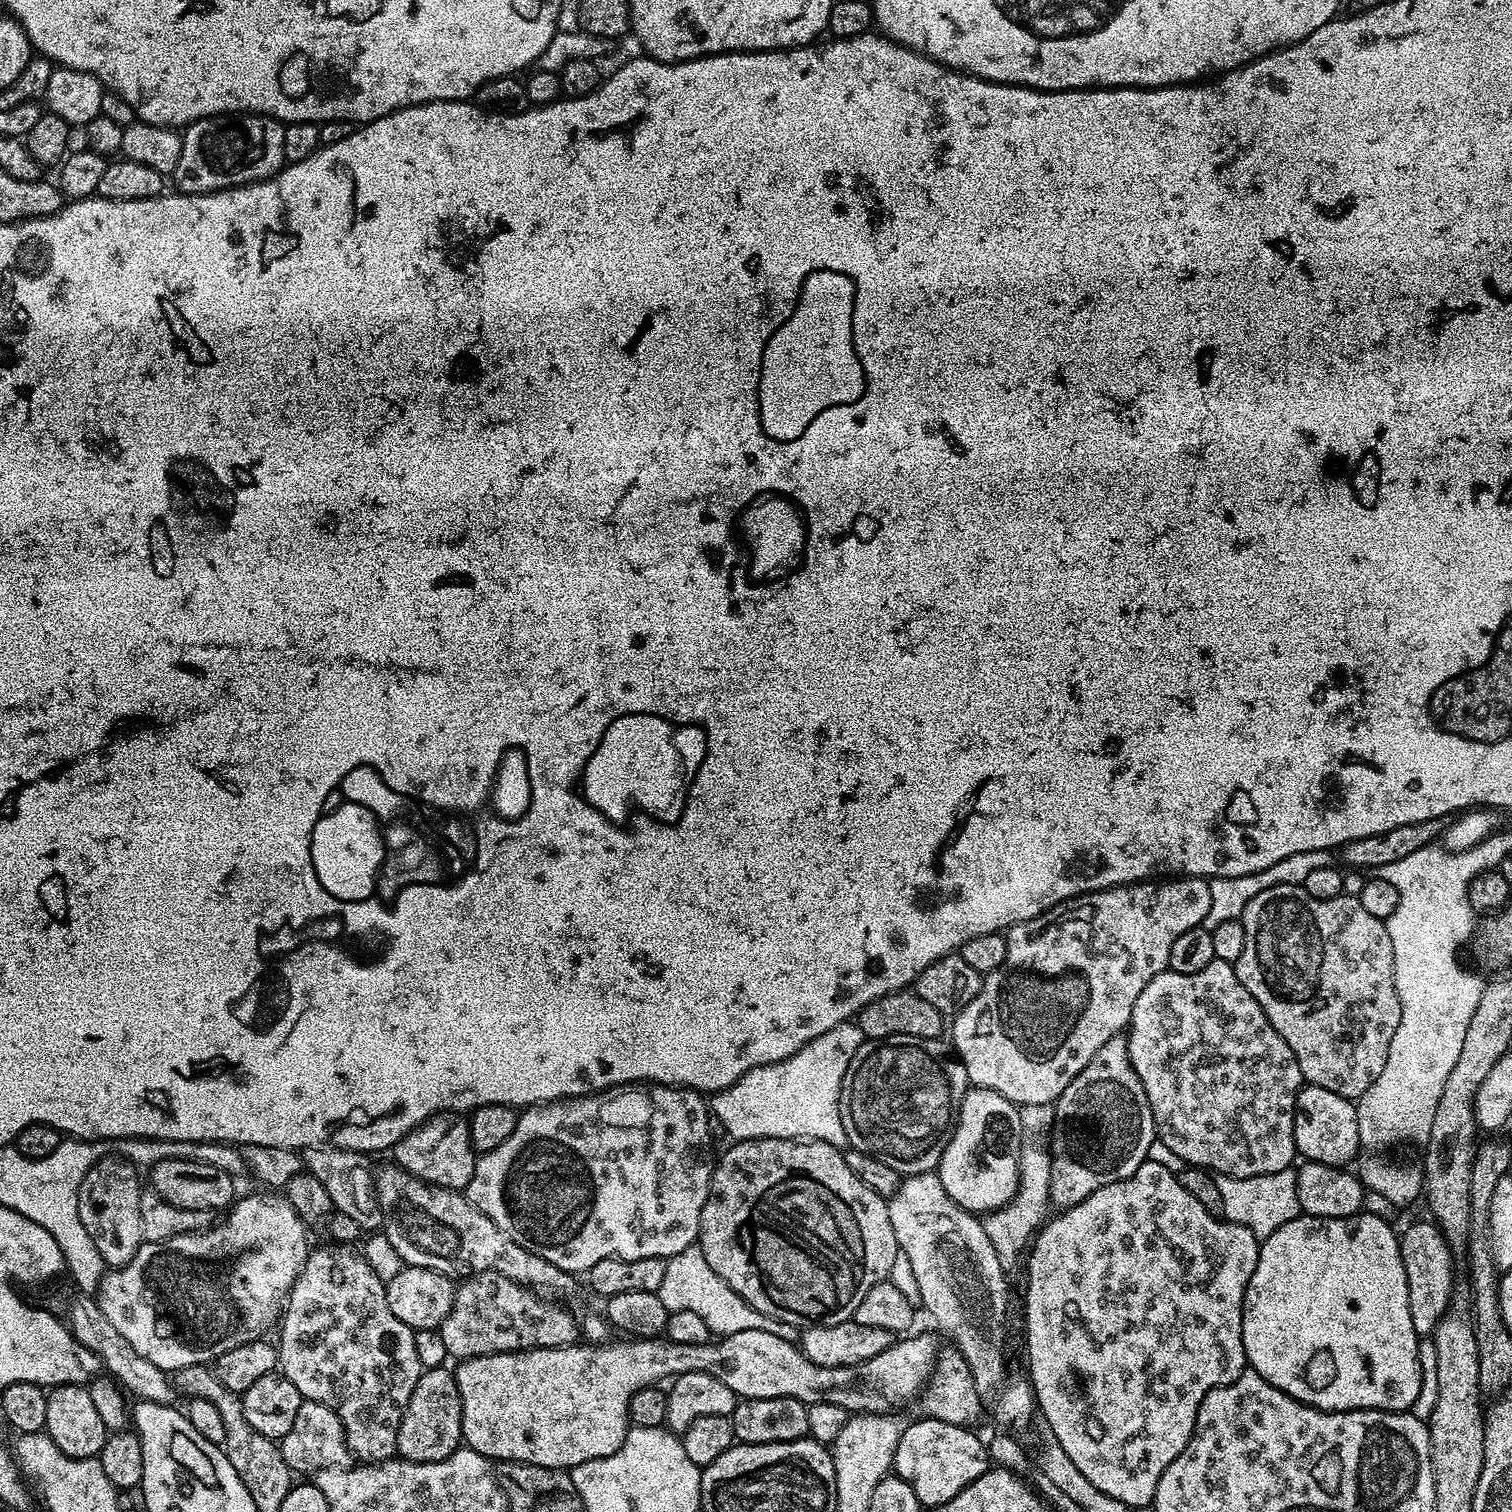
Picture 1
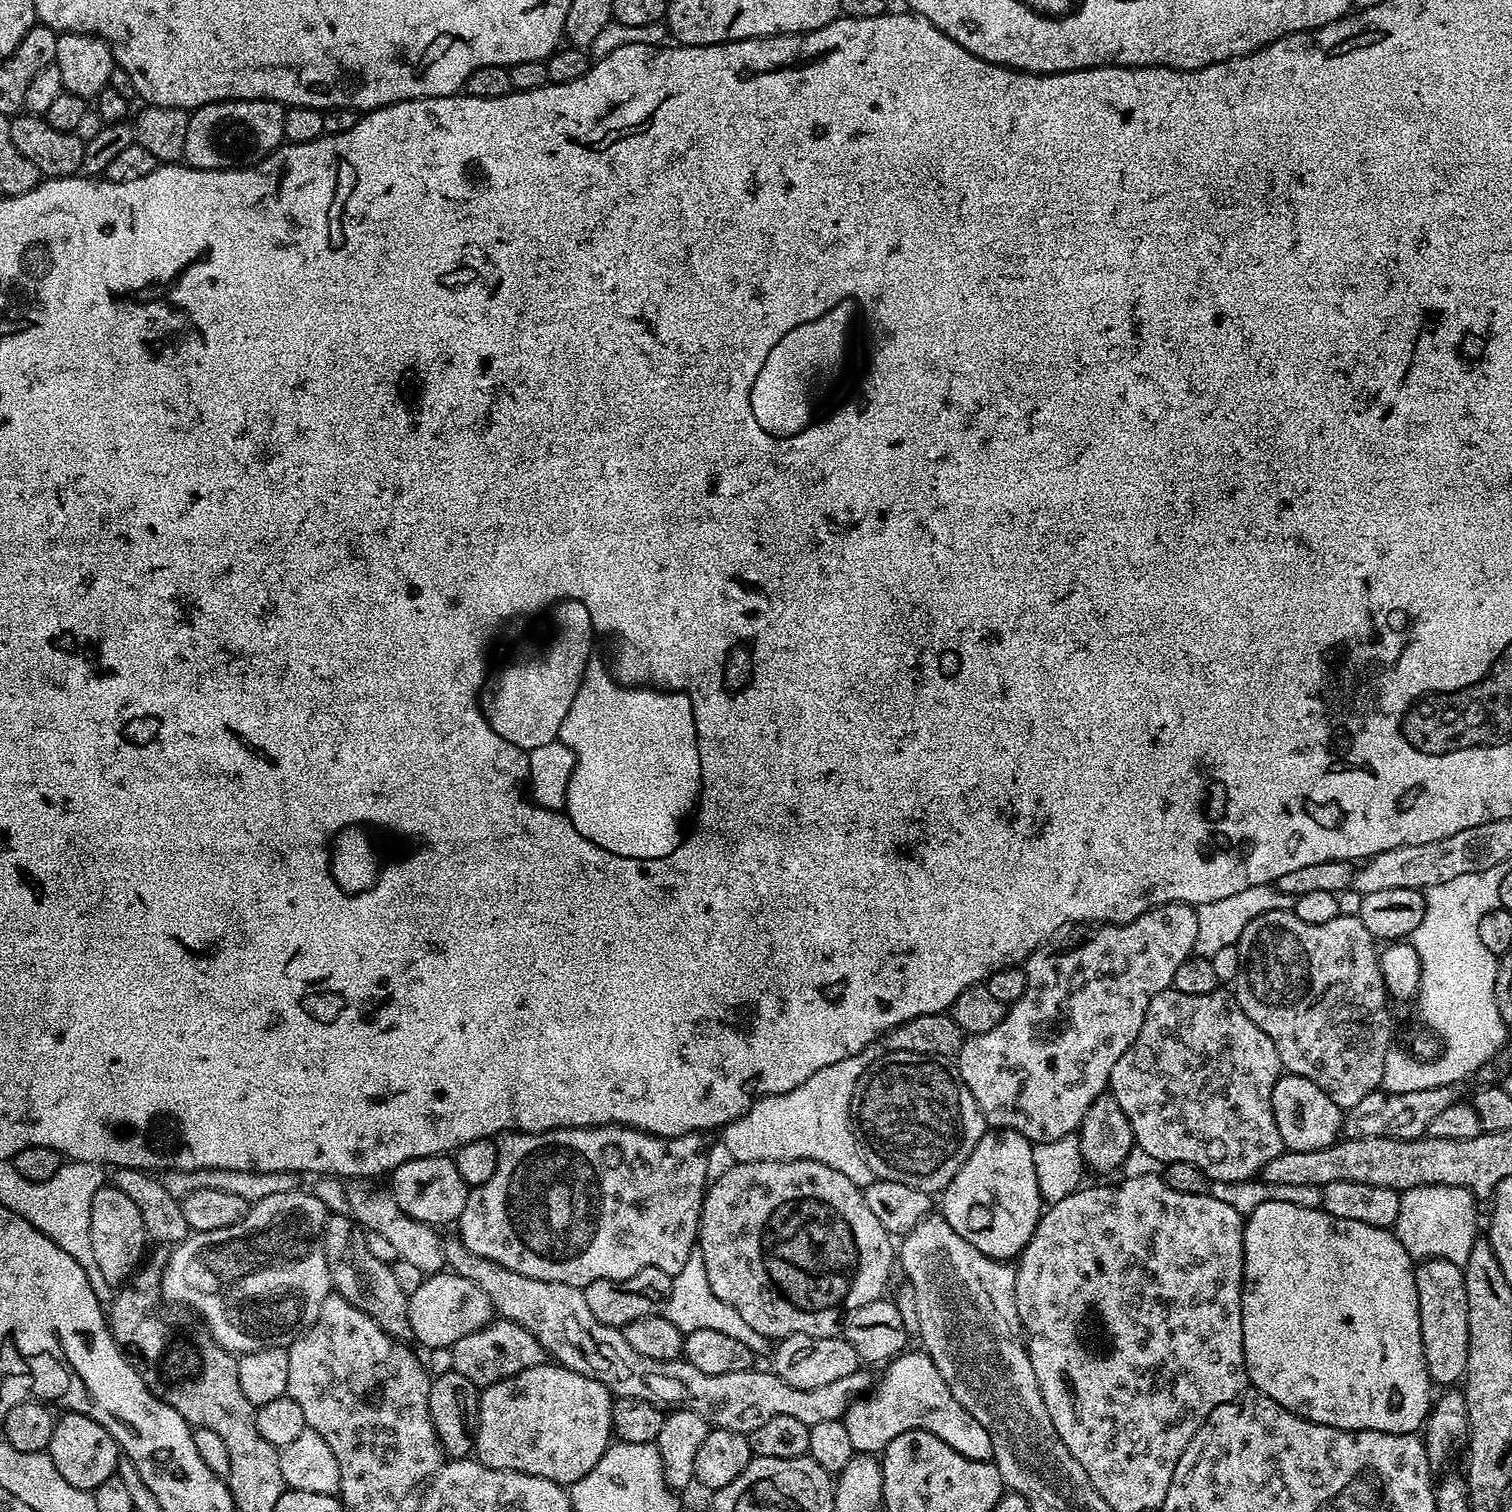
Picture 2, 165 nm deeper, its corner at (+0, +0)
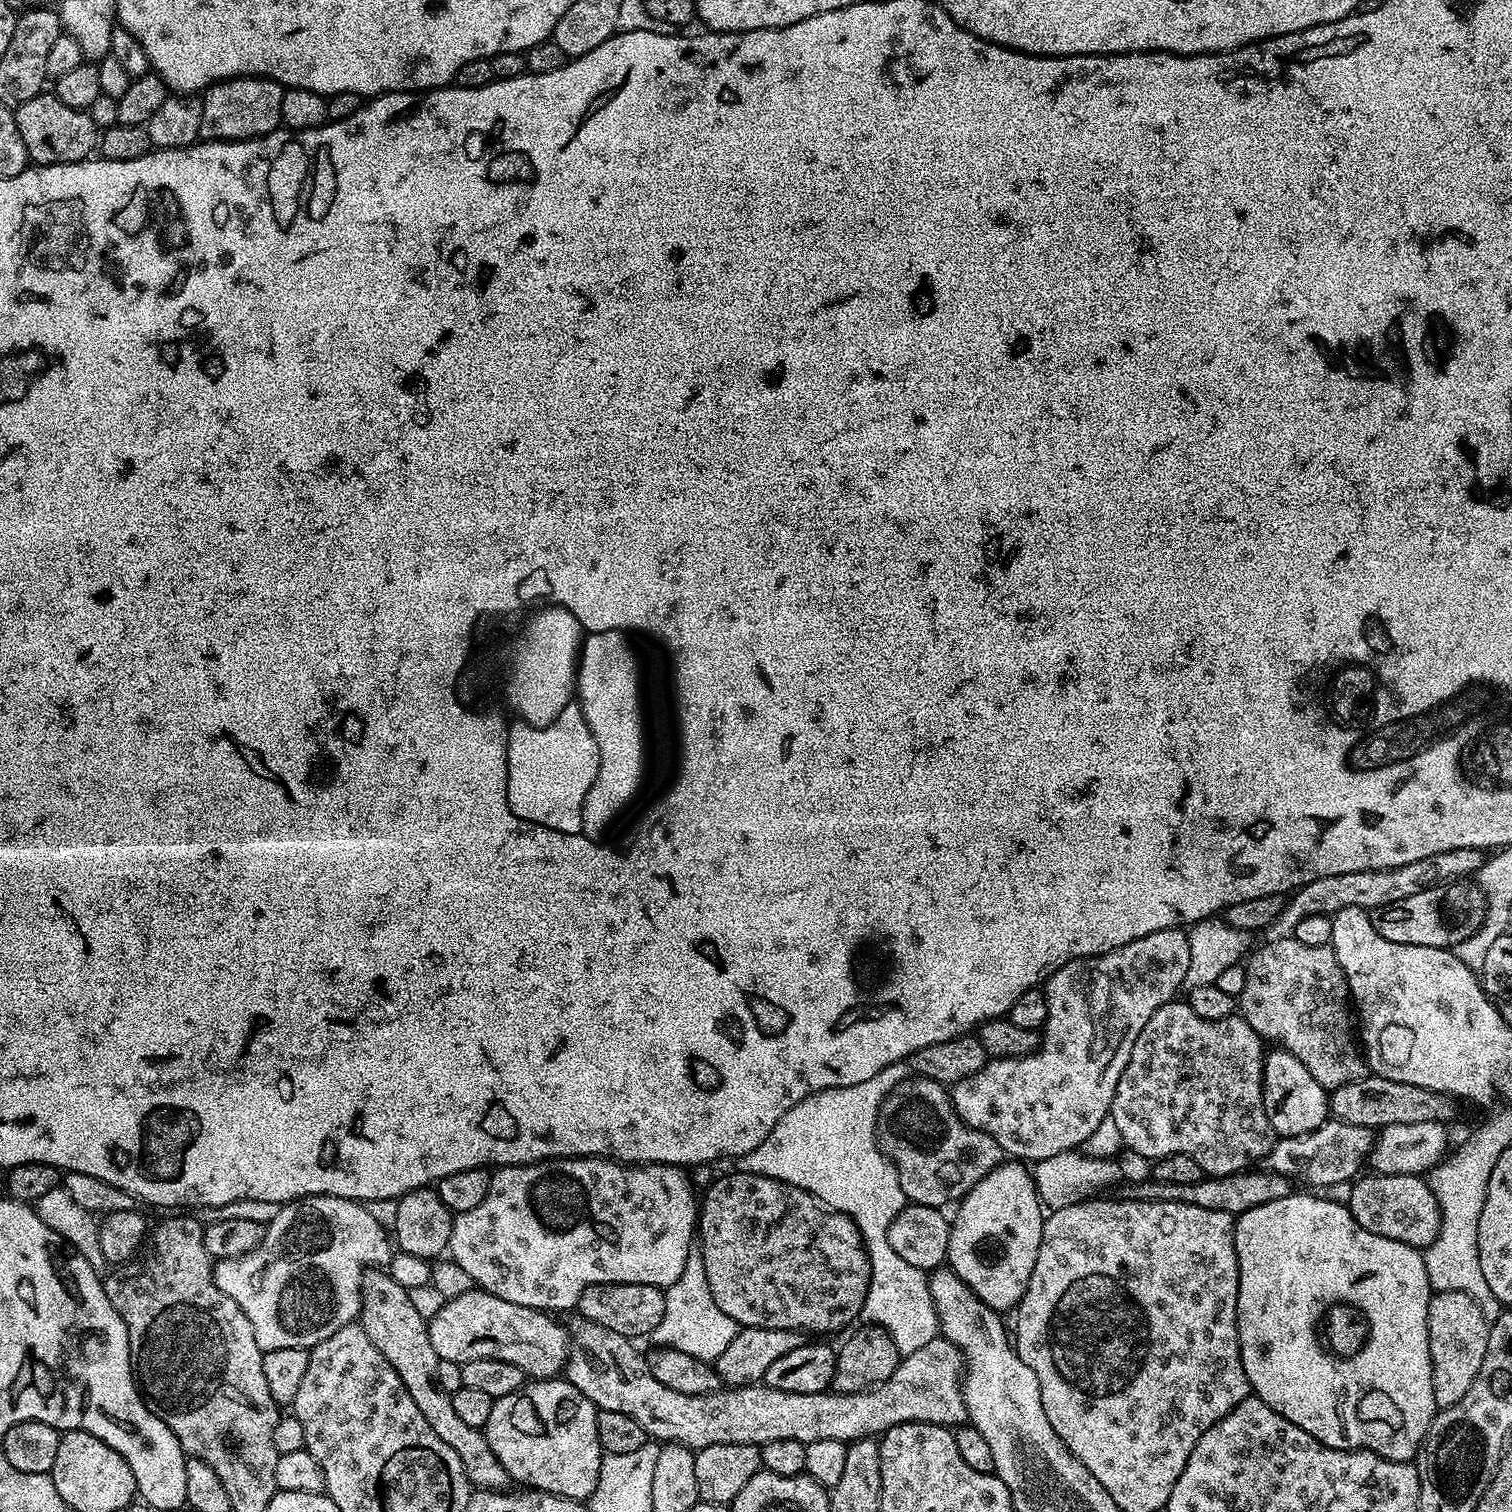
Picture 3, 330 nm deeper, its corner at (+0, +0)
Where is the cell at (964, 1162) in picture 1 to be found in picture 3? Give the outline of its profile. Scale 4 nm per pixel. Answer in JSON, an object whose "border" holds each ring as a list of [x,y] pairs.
{"border":[[[1020,1162],[1000,1164],[964,1195],[957,1208],[960,1209],[956,1212],[956,1220],[954,1216],[950,1224],[947,1267],[951,1268],[954,1274],[958,1274],[958,1278],[962,1278],[969,1290],[995,1312],[1004,1314],[1007,1313],[1007,1308],[1008,1311],[1015,1309],[1022,1294],[1026,1294],[1030,1273],[1034,1271],[1034,1262],[1038,1262],[1038,1246],[1042,1242],[1046,1219],[1031,1171]]]}

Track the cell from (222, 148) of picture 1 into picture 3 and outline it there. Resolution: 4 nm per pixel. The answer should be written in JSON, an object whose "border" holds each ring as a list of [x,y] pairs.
{"border":[[[236,76],[232,80],[223,80],[210,85],[202,93],[202,126],[200,134],[204,140],[253,140],[256,136],[265,136],[267,132],[275,132],[282,124],[282,94],[285,87],[276,80],[268,80],[265,76]]]}

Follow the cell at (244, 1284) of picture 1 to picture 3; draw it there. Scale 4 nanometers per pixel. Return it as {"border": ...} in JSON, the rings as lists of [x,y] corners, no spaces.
{"border":[[[304,1196],[300,1200],[290,1200],[275,1209],[272,1221],[267,1221],[262,1242],[254,1250],[241,1256],[216,1260],[212,1273],[218,1290],[230,1294],[238,1306],[242,1306],[242,1314],[250,1318],[250,1326],[254,1326],[254,1342],[258,1342],[263,1353],[274,1350],[290,1350],[291,1348],[307,1348],[311,1350],[318,1342],[330,1338],[334,1330],[342,1330],[342,1326],[353,1323],[360,1314],[360,1283],[366,1270],[375,1269],[377,1266],[386,1266],[394,1255],[394,1244],[390,1239],[389,1229],[378,1224],[378,1220],[370,1214],[369,1210],[359,1200],[347,1200],[337,1196]]]}

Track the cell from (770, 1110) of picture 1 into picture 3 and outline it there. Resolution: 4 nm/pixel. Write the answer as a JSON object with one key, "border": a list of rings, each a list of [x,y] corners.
{"border":[[[901,1062],[886,1066],[886,1070],[874,1074],[874,1078],[866,1078],[866,1082],[811,1092],[778,1121],[774,1130],[770,1130],[770,1134],[762,1143],[738,1160],[739,1171],[798,1186],[816,1197],[831,1211],[843,1212],[845,1216],[852,1218],[864,1240],[864,1251],[868,1253],[868,1261],[872,1264],[870,1286],[866,1290],[860,1316],[868,1319],[865,1321],[869,1325],[883,1328],[886,1334],[890,1334],[894,1346],[902,1354],[922,1350],[926,1342],[937,1339],[940,1330],[938,1314],[934,1310],[934,1302],[928,1289],[928,1276],[922,1269],[910,1266],[910,1262],[904,1261],[899,1254],[894,1254],[894,1246],[890,1246],[888,1237],[890,1222],[898,1218],[900,1211],[906,1207],[906,1201],[902,1186],[898,1182],[896,1167],[888,1161],[878,1143],[876,1123],[884,1099],[903,1080],[909,1079],[909,1076],[909,1065]]]}

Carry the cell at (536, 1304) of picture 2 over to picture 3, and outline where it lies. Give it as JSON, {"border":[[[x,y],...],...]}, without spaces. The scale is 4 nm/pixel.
{"border":[[[573,1315],[572,1321],[567,1321],[566,1327],[571,1339],[584,1351],[588,1359],[588,1376],[571,1377],[572,1385],[597,1409],[618,1410],[618,1414],[630,1414],[648,1432],[649,1437],[656,1442],[681,1444],[683,1448],[699,1450],[706,1446],[719,1444],[754,1444],[778,1442],[782,1439],[797,1440],[803,1444],[818,1442],[822,1438],[834,1438],[845,1442],[876,1438],[890,1431],[899,1424],[943,1424],[945,1426],[960,1426],[968,1420],[968,1407],[964,1401],[962,1373],[964,1370],[964,1355],[949,1340],[937,1338],[926,1342],[922,1350],[907,1353],[901,1359],[900,1365],[886,1378],[886,1382],[869,1388],[866,1392],[815,1392],[814,1394],[794,1394],[774,1390],[767,1386],[749,1386],[747,1388],[729,1387],[727,1390],[710,1392],[706,1396],[691,1396],[678,1394],[678,1390],[670,1390],[670,1386],[662,1386],[654,1374],[650,1374],[650,1366],[643,1355],[636,1353],[636,1348],[629,1337],[614,1334],[614,1330],[606,1330],[606,1326],[598,1326],[598,1322],[590,1322],[583,1316]]]}

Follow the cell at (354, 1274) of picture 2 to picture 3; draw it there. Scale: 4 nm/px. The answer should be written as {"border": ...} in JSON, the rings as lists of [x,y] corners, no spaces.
{"border":[[[384,1270],[365,1271],[360,1283],[360,1327],[366,1330],[366,1338],[378,1346],[378,1354],[394,1366],[398,1378],[402,1378],[402,1386],[410,1390],[410,1398],[418,1405],[422,1418],[458,1454],[464,1467],[464,1479],[473,1489],[498,1492],[509,1487],[510,1481],[502,1462],[494,1458],[494,1450],[490,1450],[490,1442],[485,1438],[483,1431],[467,1422],[454,1410],[451,1395],[442,1390],[438,1382],[438,1354],[434,1354],[434,1346],[430,1346],[430,1334],[426,1317],[414,1310],[414,1302],[410,1302],[408,1289],[398,1286],[394,1278]]]}

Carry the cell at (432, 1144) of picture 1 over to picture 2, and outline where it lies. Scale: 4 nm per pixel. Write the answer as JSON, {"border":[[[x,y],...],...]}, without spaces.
{"border":[[[448,1154],[402,1162],[402,1166],[391,1172],[390,1180],[392,1180],[390,1191],[394,1202],[398,1202],[405,1216],[423,1224],[441,1226],[440,1224],[448,1224],[451,1220],[452,1223],[459,1221],[468,1201],[469,1186],[466,1182],[462,1182],[456,1161]]]}

